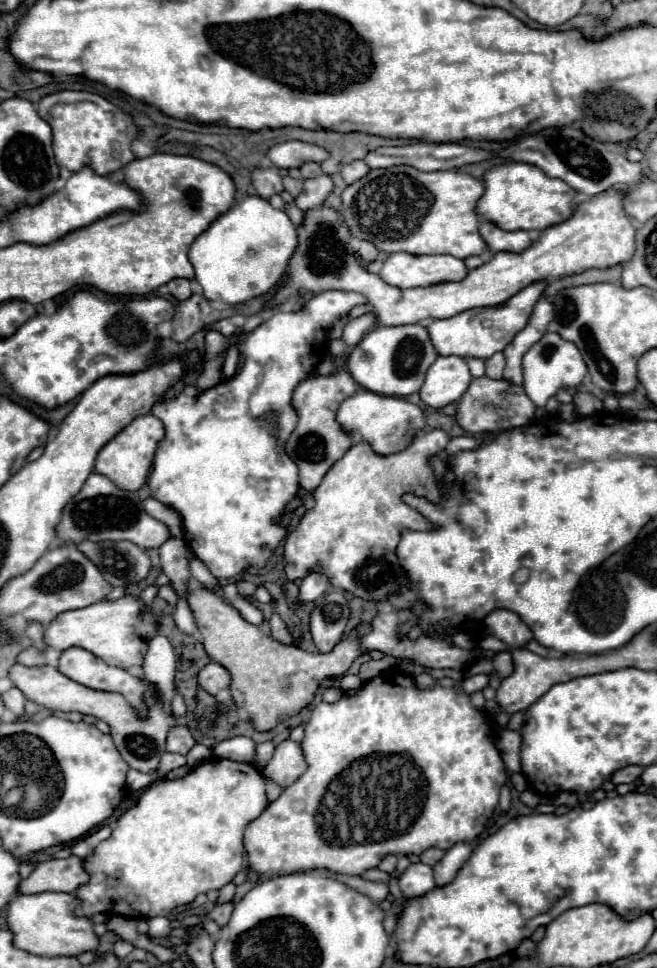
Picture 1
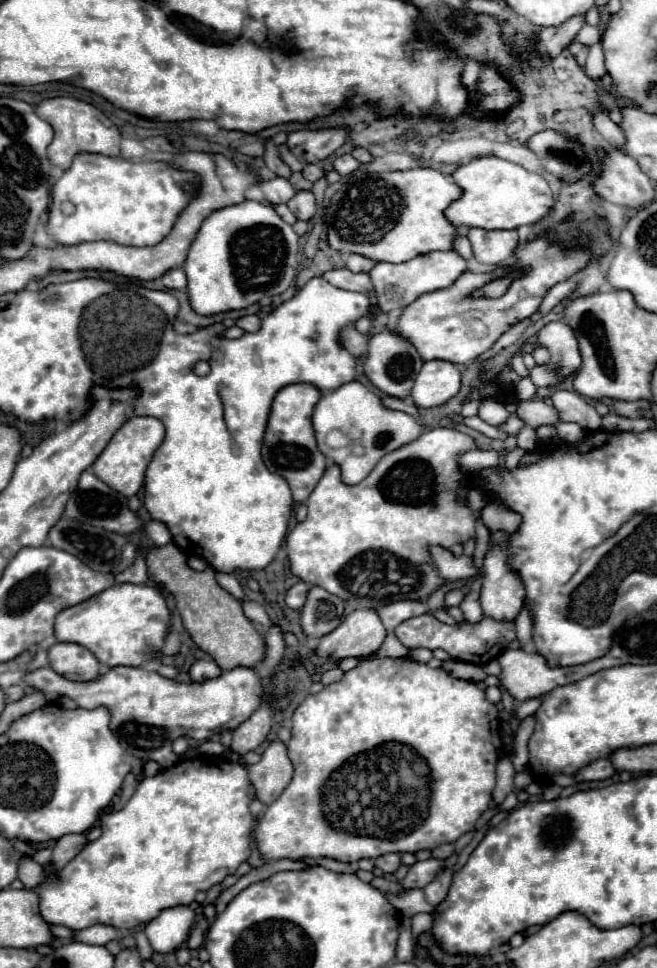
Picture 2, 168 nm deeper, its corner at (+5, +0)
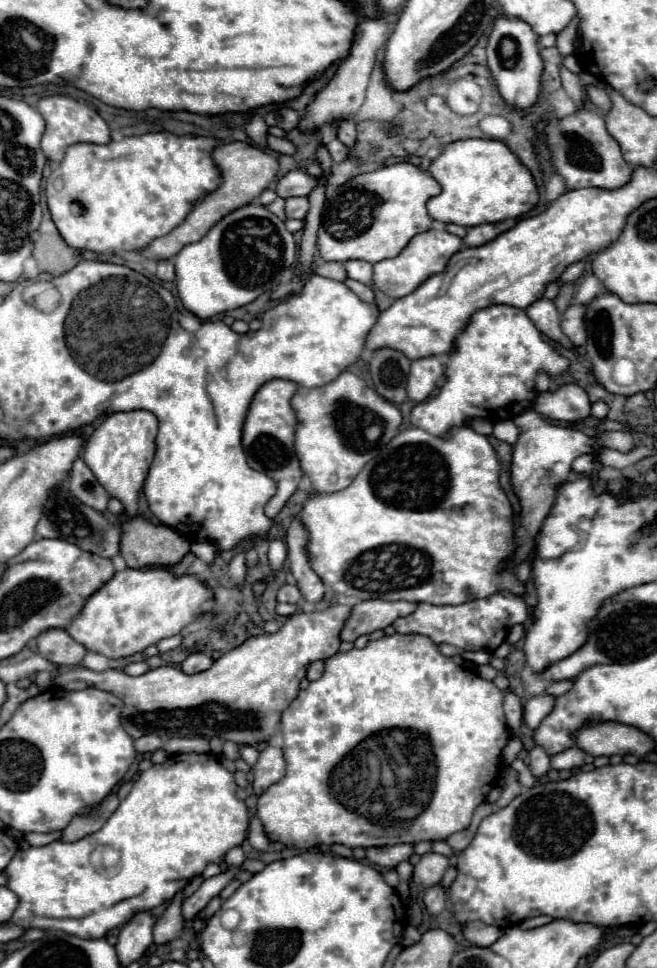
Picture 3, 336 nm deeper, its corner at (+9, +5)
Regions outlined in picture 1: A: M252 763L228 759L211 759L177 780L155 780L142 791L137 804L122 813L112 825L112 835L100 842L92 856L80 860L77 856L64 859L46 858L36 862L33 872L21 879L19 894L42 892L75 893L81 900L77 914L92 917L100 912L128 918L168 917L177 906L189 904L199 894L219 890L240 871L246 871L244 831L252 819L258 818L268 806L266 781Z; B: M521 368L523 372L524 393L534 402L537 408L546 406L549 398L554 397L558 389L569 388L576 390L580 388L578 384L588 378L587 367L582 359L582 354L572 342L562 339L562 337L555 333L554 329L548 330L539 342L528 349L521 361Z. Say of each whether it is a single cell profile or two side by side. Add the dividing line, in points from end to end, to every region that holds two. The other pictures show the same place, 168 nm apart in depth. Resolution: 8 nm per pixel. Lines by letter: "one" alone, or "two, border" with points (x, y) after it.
A: two, border (83, 860), (82, 865), (89, 875), (89, 880), (75, 893)
B: one

